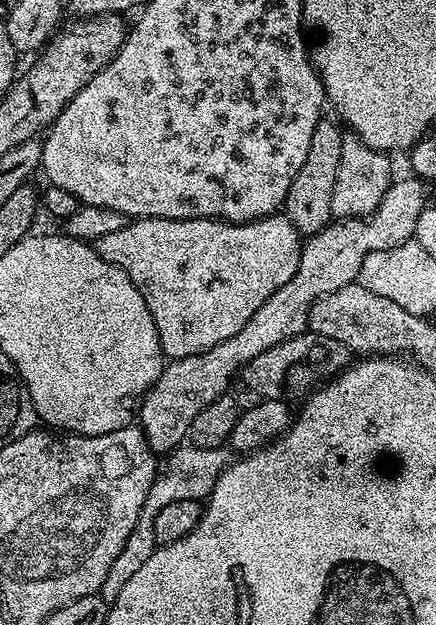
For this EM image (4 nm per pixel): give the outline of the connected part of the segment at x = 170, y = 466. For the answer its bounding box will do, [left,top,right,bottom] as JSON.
[100,443,233,605]

